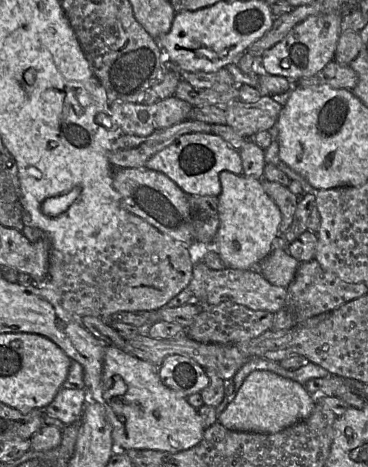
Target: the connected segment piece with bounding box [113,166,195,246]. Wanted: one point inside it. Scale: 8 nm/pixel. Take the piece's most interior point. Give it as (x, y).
(151, 195)

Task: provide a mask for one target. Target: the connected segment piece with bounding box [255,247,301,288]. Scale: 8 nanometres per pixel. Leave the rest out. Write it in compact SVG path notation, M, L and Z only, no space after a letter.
M274 247L255 269L271 284L287 288L293 281L300 263L286 248Z

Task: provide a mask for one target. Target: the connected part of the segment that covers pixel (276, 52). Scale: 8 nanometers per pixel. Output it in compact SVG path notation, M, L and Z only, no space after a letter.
M330 12L311 15L297 23L289 33L258 59L264 73L282 76L290 81L313 76L334 60L338 39L342 33L341 20L344 13Z

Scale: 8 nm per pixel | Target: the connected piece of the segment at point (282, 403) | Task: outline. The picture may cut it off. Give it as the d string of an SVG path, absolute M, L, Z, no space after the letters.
M253 371L218 416L218 423L233 431L274 434L308 418L315 404L303 385L270 371Z

